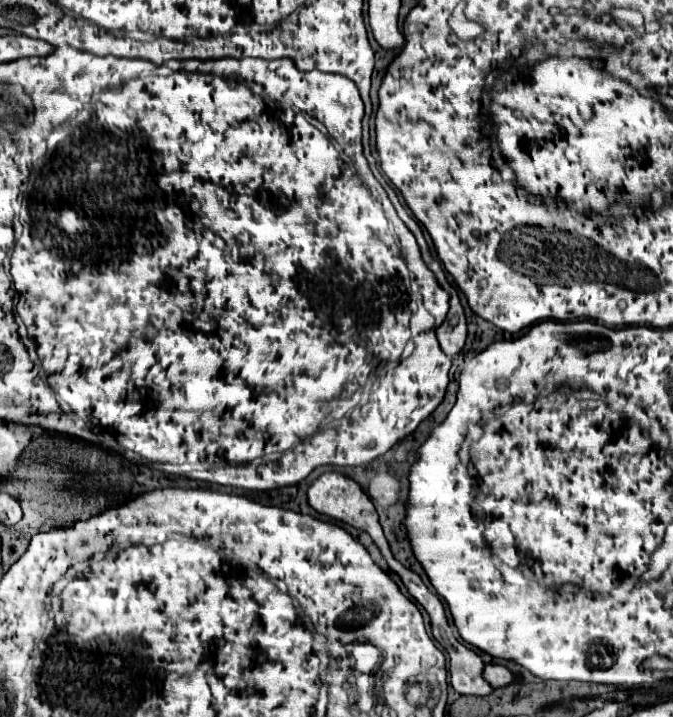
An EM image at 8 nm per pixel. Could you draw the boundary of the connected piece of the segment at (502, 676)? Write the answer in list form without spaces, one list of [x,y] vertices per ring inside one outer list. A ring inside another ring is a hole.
[[[487,664],[483,670],[483,676],[487,682],[491,682],[493,688],[507,686],[515,680],[515,674],[507,666],[501,666],[501,664]]]

